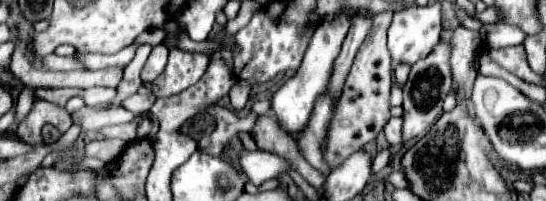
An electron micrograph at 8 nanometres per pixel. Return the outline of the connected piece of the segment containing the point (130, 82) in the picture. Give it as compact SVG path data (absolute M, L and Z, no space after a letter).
M142 44L142 46L136 50L134 60L124 68L124 78L122 78L120 86L118 86L118 96L116 96L116 100L114 100L114 106L116 106L120 100L132 96L132 94L142 86L140 74L142 74L142 70L144 70L144 64L146 64L150 52L152 52L152 46L150 46L150 44Z

